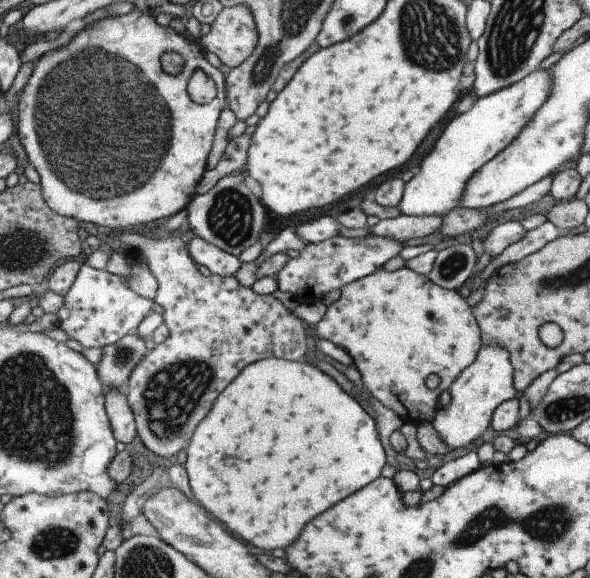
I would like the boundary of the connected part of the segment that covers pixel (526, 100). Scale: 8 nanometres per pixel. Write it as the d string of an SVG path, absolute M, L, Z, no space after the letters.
M537 68L506 88L476 98L467 111L453 117L422 160L419 172L404 183L401 199L396 205L400 213L443 217L450 209L457 208L465 182L473 172L505 149L545 103L552 88L550 69Z

